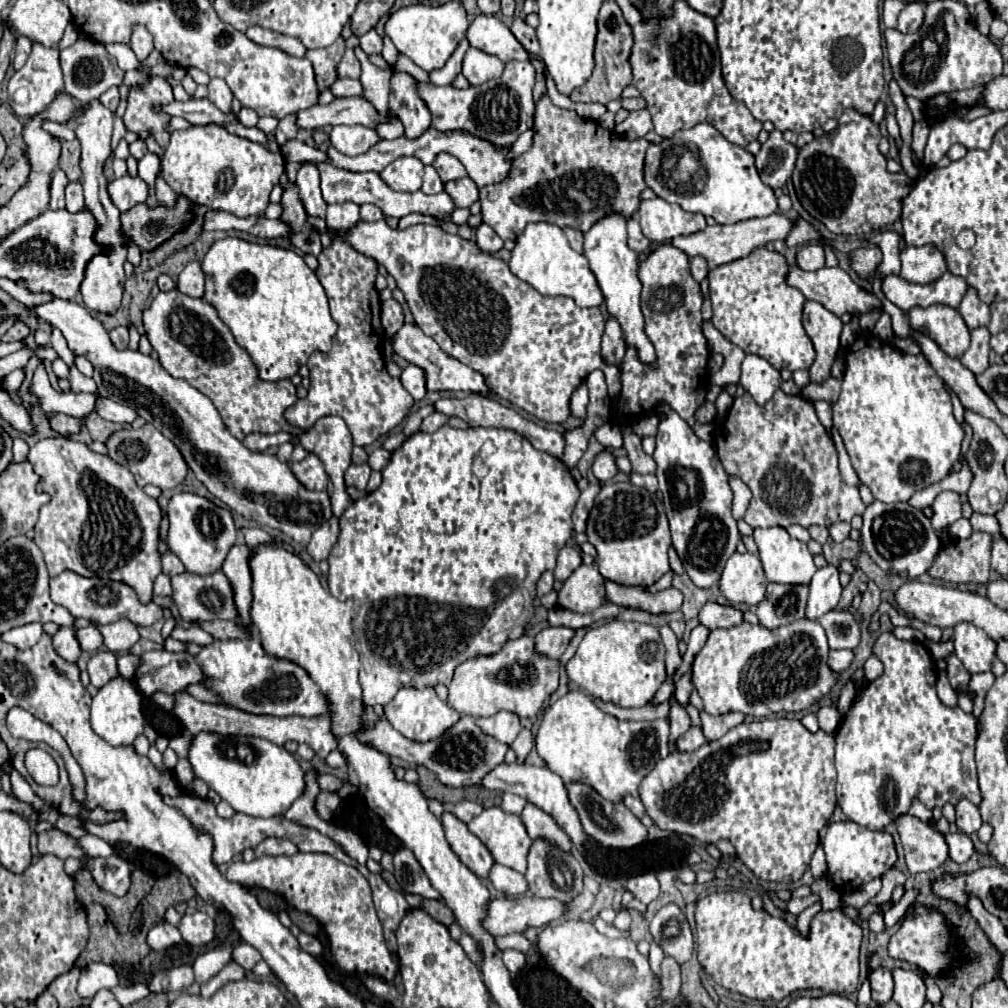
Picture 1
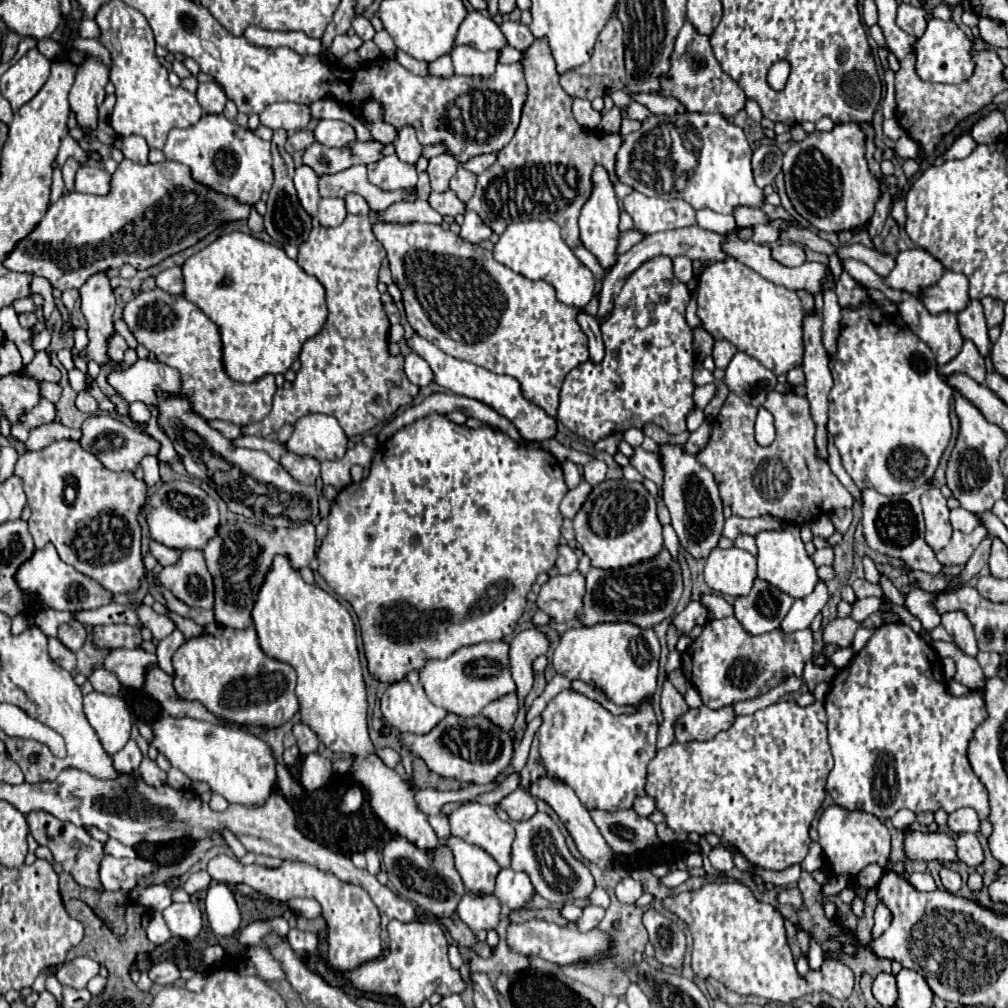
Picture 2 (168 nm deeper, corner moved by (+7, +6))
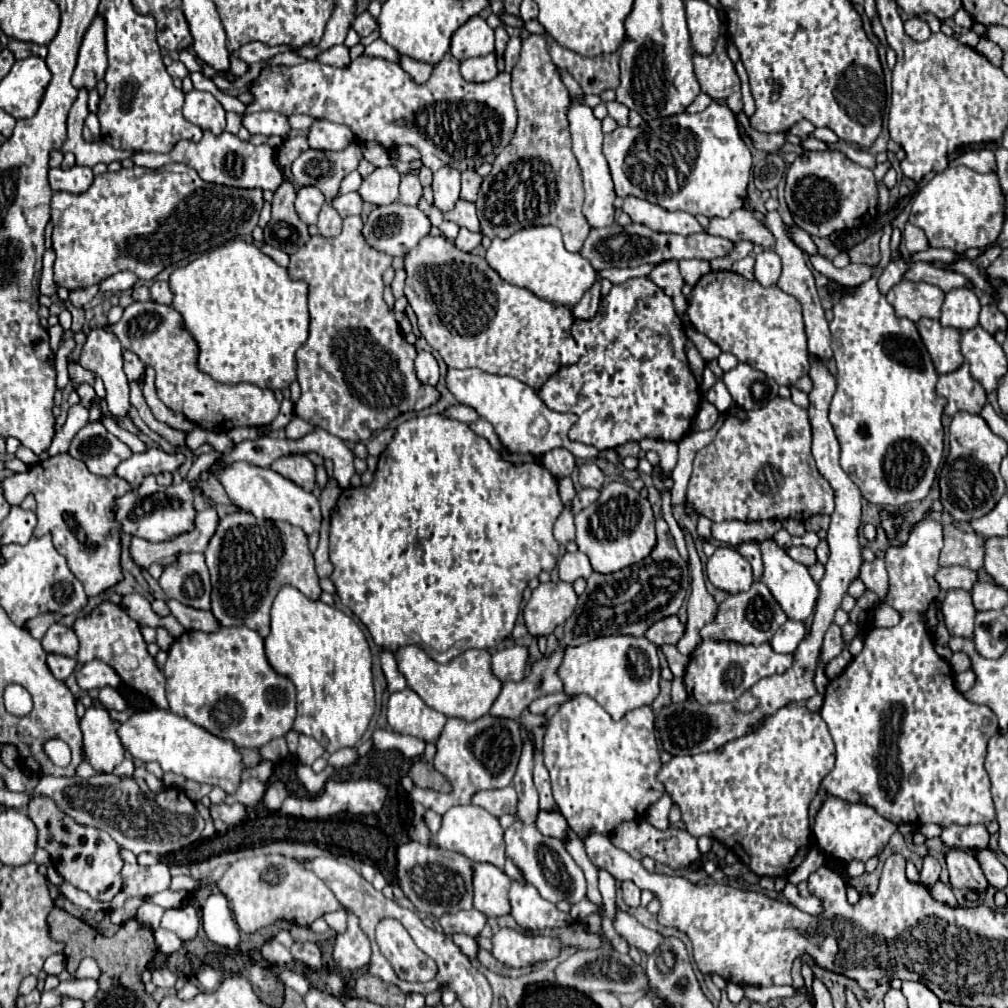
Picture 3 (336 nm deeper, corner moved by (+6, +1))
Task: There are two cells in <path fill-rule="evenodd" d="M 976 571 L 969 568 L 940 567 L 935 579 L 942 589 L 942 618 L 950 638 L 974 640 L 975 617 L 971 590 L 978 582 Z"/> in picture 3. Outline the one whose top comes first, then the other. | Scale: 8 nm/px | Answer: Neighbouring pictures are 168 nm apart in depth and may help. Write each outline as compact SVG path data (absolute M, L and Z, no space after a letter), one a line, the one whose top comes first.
M939 566L935 573L935 579L942 593L953 589L965 589L971 592L973 586L978 582L977 576L976 571L958 566Z
M953 589L942 593L942 618L950 638L974 640L975 617L978 613L972 603L972 593Z

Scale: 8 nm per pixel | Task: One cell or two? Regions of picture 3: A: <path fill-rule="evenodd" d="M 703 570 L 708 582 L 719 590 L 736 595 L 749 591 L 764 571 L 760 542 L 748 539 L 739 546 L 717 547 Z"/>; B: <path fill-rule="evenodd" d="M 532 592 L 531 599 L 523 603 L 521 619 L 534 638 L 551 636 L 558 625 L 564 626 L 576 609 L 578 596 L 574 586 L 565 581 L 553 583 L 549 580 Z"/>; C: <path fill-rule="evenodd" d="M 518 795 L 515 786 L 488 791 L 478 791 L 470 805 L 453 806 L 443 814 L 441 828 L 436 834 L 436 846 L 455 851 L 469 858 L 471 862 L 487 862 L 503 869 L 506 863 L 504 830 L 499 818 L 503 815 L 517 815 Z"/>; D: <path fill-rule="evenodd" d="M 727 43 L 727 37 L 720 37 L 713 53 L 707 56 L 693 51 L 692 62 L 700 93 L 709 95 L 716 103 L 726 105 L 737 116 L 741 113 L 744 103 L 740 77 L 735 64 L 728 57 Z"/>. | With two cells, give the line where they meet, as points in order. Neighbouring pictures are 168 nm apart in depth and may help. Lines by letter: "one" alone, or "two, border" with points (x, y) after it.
A: two, border (737, 548), (736, 550), (749, 563), (754, 579)
B: one
C: two, border (471, 804), (481, 806), (498, 818)
D: one

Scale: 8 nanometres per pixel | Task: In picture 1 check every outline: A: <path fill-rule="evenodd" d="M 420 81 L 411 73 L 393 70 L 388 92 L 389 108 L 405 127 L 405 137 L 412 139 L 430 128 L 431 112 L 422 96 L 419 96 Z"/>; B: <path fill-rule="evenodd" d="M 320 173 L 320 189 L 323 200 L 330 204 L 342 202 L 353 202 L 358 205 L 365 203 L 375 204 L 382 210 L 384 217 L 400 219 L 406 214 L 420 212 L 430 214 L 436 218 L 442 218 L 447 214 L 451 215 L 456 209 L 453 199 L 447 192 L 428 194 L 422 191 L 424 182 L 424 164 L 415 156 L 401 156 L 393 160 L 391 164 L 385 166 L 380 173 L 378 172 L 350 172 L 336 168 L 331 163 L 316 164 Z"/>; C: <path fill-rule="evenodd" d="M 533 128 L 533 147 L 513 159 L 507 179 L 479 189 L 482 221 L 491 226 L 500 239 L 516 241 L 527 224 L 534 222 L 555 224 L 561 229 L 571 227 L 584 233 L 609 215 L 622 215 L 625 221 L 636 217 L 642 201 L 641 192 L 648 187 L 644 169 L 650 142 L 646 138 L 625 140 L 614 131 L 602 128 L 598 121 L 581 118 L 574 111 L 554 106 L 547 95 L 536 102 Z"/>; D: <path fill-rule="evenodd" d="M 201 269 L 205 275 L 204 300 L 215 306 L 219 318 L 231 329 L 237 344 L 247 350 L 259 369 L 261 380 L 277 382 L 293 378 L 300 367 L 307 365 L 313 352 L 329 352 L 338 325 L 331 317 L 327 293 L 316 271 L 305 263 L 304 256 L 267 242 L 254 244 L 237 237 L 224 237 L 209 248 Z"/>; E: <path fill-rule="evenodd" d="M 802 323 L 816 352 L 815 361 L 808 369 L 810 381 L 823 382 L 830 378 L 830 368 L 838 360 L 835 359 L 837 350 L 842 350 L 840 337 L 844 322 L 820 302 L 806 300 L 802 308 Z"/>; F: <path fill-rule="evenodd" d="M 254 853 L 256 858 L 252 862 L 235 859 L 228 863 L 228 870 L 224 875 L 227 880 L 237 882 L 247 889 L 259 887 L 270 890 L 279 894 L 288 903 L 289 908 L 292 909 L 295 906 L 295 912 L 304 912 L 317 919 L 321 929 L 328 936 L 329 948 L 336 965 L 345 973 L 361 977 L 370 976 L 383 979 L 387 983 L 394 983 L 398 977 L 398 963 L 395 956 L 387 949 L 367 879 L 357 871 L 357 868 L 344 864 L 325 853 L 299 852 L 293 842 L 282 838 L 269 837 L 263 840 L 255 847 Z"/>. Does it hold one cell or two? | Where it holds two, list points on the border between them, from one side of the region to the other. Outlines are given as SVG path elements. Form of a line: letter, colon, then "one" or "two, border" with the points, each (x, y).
A: one
B: two, border (380, 173), (379, 175), (382, 179), (395, 190), (414, 191), (421, 189)
C: one
D: one
E: one
F: two, border (298, 851), (288, 855), (262, 855), (256, 858)

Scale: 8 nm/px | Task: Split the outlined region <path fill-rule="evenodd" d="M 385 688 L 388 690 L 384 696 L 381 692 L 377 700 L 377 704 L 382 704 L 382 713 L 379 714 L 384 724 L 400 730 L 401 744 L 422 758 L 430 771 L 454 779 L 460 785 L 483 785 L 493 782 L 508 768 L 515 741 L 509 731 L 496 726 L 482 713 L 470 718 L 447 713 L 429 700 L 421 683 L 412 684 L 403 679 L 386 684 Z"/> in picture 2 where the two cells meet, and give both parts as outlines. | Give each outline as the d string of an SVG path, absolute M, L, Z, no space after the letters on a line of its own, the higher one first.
M403 679L386 684L388 688L378 696L382 704L380 716L384 724L400 730L400 733L429 734L447 716L446 710L429 700L421 683L412 684Z
M447 713L429 734L401 733L400 738L401 744L422 758L430 771L454 779L460 785L493 782L508 768L515 750L509 731L502 730L482 713L470 718Z

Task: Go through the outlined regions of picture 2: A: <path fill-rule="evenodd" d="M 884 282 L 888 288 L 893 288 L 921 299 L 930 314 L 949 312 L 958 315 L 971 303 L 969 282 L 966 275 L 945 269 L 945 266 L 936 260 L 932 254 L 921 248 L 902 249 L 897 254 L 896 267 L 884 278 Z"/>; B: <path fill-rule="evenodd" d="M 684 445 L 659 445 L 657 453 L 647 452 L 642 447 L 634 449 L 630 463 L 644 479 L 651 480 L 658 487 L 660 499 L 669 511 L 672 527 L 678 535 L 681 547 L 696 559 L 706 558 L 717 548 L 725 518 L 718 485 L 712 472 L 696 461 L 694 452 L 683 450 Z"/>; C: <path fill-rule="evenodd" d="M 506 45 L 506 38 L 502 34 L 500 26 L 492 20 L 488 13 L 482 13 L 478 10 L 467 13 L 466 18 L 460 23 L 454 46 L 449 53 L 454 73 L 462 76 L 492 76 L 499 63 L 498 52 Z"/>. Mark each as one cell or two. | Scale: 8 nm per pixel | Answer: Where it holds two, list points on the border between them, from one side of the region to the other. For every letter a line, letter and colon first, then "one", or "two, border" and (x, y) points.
A: two, border (945, 269), (938, 281), (928, 286), (922, 292), (921, 298)
B: two, border (658, 452), (664, 472), (661, 485), (663, 498)
C: two, border (454, 45), (466, 44), (481, 51), (490, 49), (498, 51)

